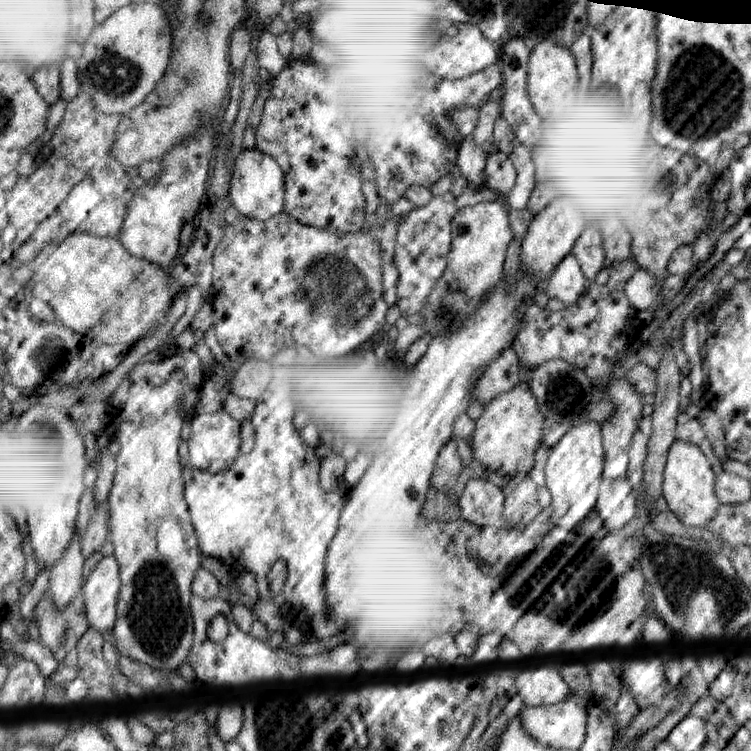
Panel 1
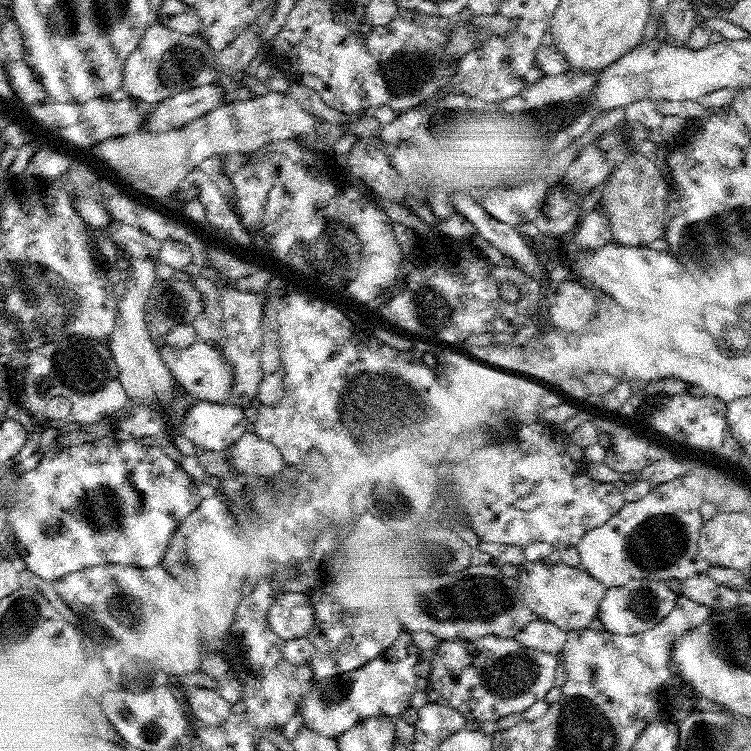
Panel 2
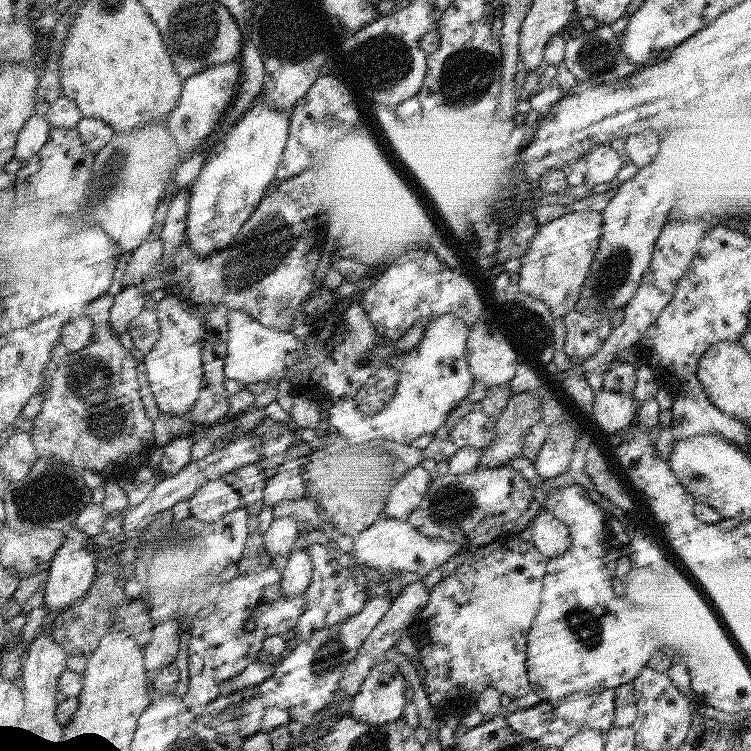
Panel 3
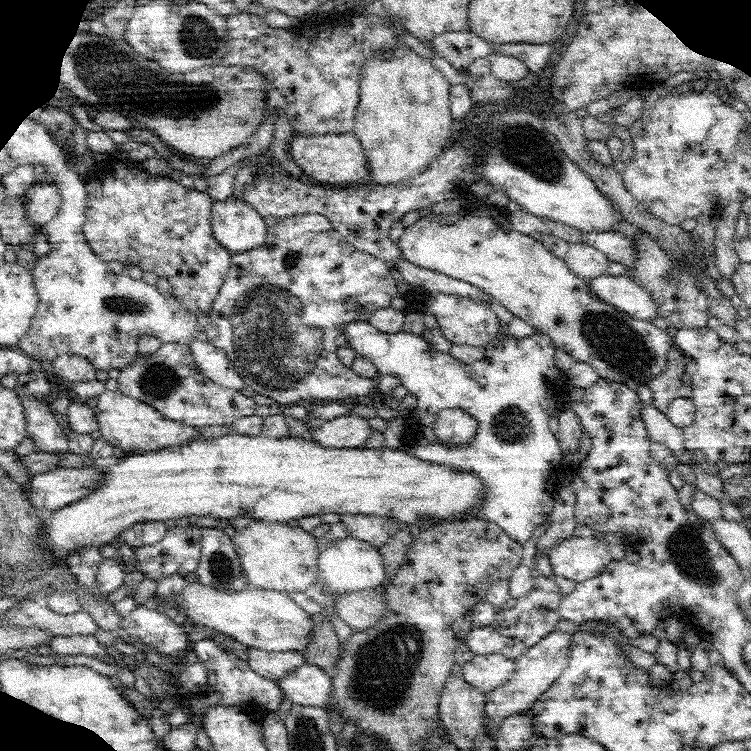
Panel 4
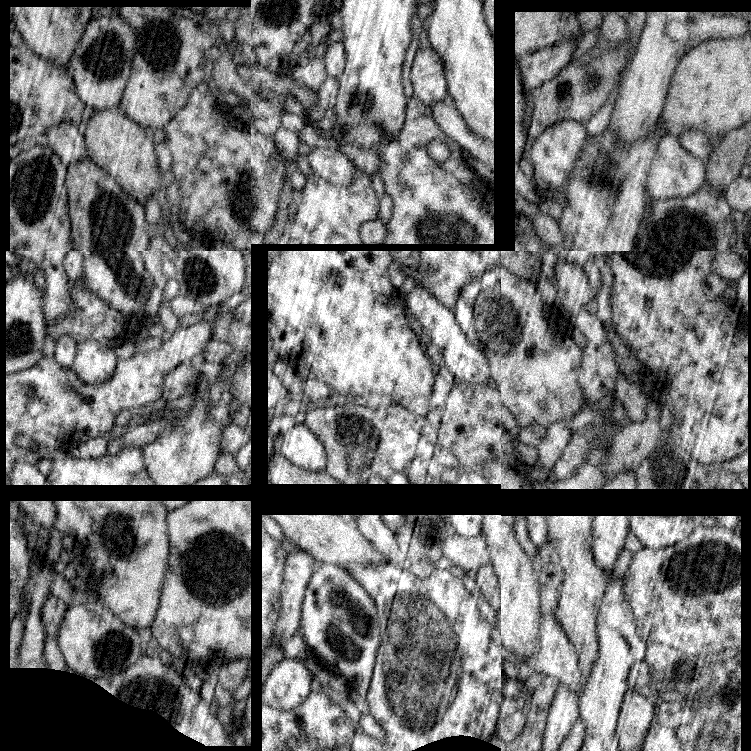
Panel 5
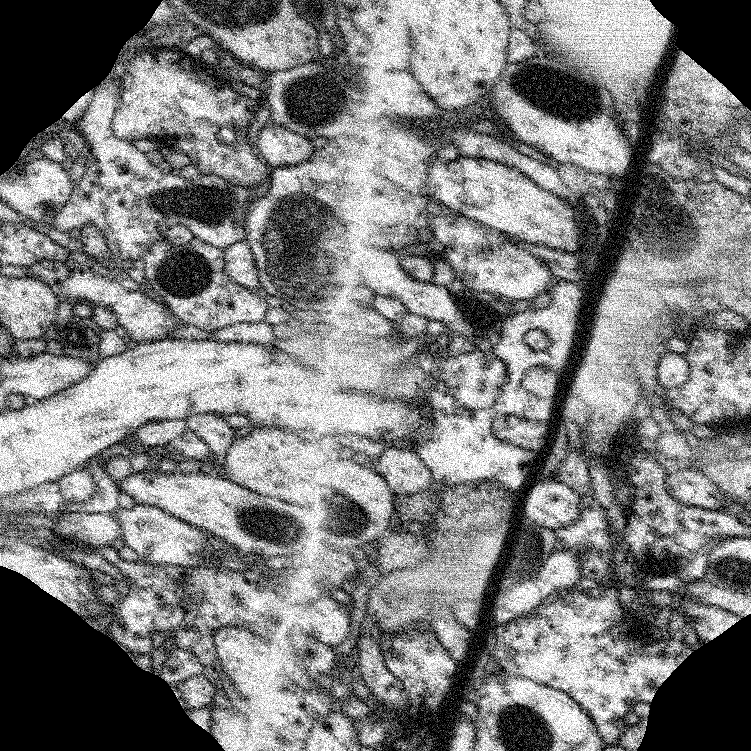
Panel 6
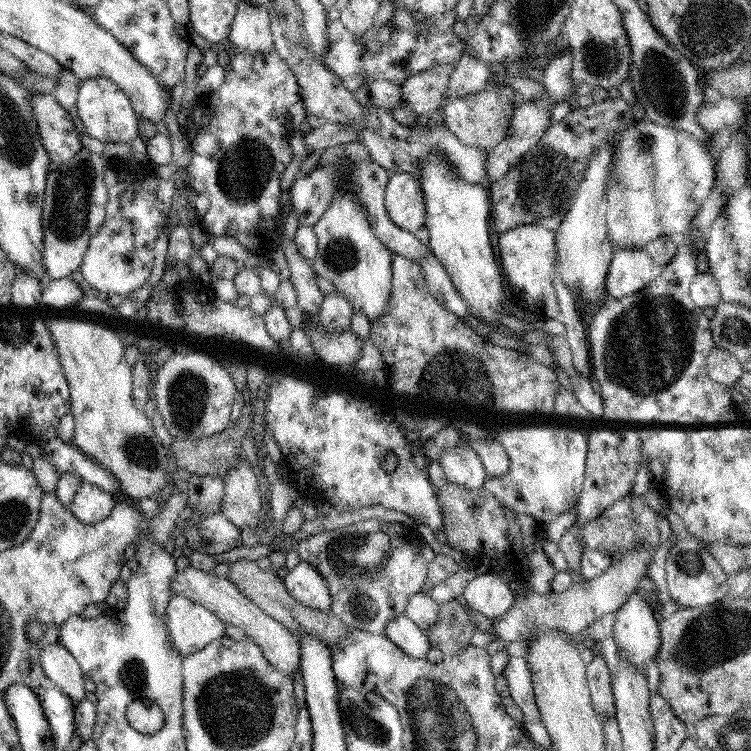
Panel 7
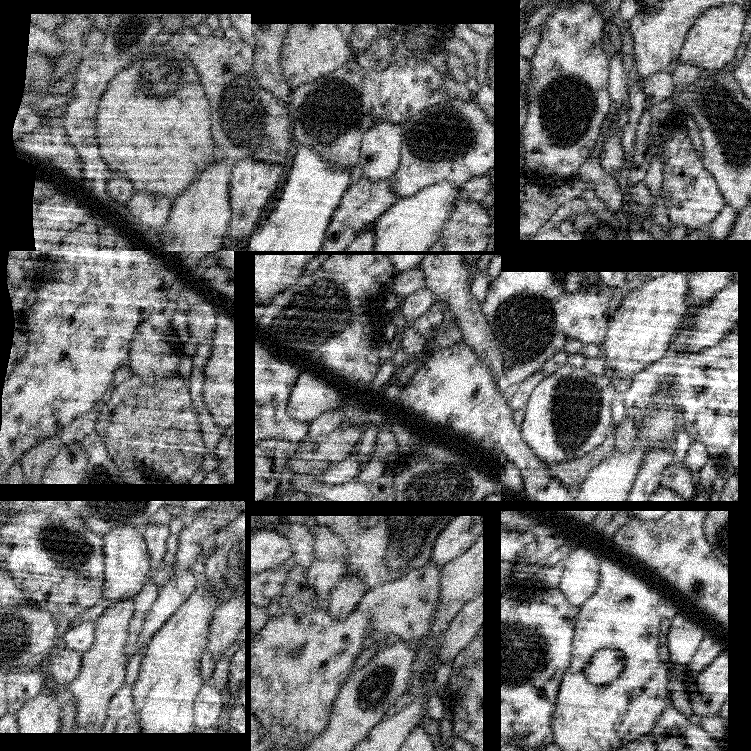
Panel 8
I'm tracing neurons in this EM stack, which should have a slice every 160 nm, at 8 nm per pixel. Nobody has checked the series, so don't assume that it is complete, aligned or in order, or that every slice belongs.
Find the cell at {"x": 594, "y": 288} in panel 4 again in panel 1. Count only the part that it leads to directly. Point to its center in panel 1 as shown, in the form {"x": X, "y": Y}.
{"x": 103, "y": 590}

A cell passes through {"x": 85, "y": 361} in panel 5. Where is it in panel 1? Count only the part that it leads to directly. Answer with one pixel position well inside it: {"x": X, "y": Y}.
{"x": 617, "y": 500}

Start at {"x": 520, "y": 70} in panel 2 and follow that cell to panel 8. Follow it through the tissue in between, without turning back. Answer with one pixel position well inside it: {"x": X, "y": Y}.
{"x": 155, "y": 212}

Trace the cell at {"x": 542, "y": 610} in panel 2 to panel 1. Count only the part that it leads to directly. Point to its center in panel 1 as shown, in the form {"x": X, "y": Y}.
{"x": 506, "y": 439}

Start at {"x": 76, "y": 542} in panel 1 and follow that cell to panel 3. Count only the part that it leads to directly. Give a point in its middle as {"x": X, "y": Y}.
{"x": 126, "y": 306}

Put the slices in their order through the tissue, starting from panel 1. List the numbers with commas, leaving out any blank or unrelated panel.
1, 4, 6, 3, 8, 7, 5, 2

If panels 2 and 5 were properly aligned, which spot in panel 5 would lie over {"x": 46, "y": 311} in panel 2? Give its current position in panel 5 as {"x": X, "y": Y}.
{"x": 413, "y": 640}

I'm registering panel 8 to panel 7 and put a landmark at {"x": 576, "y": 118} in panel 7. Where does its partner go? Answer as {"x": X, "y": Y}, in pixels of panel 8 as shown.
{"x": 230, "y": 45}

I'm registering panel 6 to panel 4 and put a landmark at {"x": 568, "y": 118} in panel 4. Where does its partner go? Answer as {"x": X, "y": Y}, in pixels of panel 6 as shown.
{"x": 634, "y": 81}

